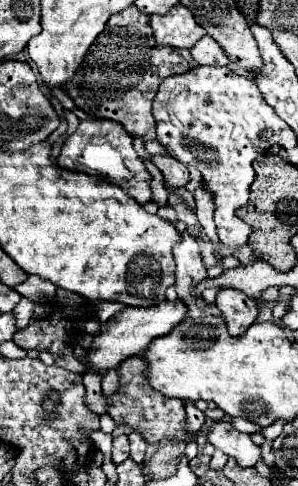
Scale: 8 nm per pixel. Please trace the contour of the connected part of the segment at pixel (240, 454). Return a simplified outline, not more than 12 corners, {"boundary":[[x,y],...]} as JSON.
{"boundary":[[219,420],[207,438],[217,450],[253,468],[263,450],[249,434]]}

